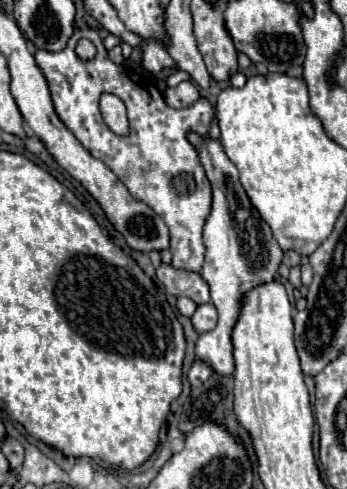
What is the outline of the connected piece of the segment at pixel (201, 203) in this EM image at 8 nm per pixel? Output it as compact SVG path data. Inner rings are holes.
M75 28L69 44L61 52L45 52L43 48L37 48L35 60L49 84L55 112L63 124L95 158L103 160L117 174L117 178L127 186L135 200L145 202L165 220L171 234L171 264L175 268L201 272L205 258L203 226L209 216L213 196L211 184L205 178L205 170L201 168L197 148L187 140L187 134L195 132L201 138L209 136L209 128L215 118L213 104L205 96L199 96L197 102L181 110L167 106L163 92L145 80L143 74L109 60L103 38L95 28ZM79 38L89 38L97 46L97 56L93 60L77 60L75 44ZM103 92L119 96L127 106L131 128L129 136L113 134L103 122L99 112L99 98ZM175 176L191 176L189 186L175 186Z

